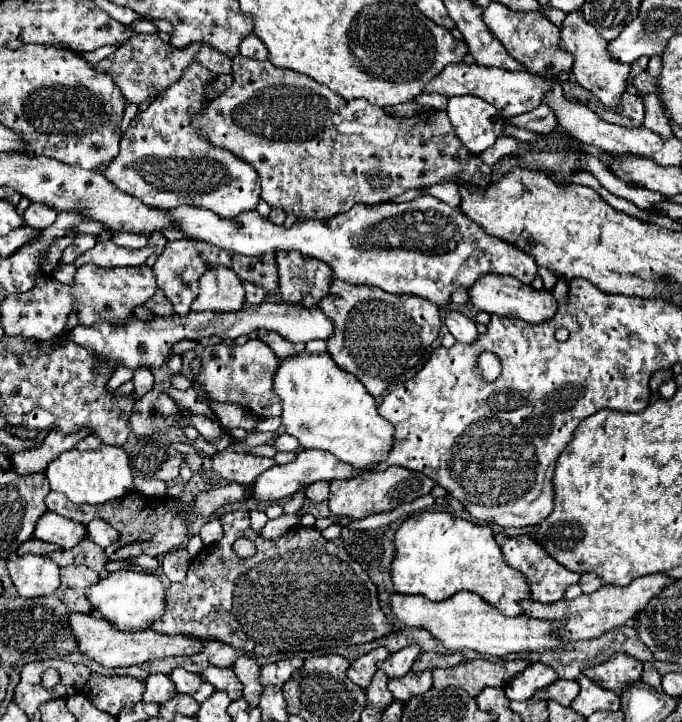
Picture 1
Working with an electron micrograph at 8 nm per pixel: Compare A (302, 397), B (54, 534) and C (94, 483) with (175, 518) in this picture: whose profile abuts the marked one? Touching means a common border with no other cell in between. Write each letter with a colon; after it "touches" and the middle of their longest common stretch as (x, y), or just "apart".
A: apart
B: touches (66, 517)
C: touches (87, 503)

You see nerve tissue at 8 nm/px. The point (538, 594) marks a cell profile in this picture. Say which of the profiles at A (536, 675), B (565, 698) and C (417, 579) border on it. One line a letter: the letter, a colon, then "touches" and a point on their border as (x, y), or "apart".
A: apart
B: apart
C: touches (517, 570)

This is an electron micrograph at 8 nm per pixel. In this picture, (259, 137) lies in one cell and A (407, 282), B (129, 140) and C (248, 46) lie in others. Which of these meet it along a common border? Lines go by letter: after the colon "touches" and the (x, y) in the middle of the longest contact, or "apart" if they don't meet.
A: touches (343, 212)
B: touches (224, 148)
C: touches (251, 57)

